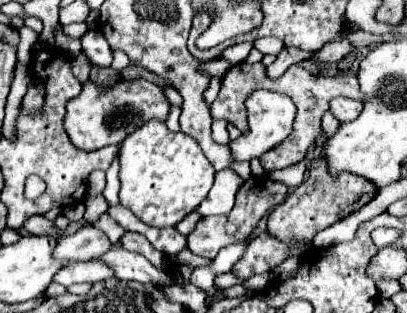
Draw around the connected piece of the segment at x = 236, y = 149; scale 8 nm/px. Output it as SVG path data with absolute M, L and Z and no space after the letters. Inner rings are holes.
M254 90L246 98L246 110L248 110L248 132L244 132L240 138L236 138L236 140L242 140L242 142L246 140L246 142L244 144L240 144L240 142L234 144L236 140L230 142L230 152L236 162L250 162L252 158L260 158L274 146L282 144L290 136L296 116L296 107L292 100L284 94L276 94L270 90ZM254 132L258 132L262 136L252 136Z

